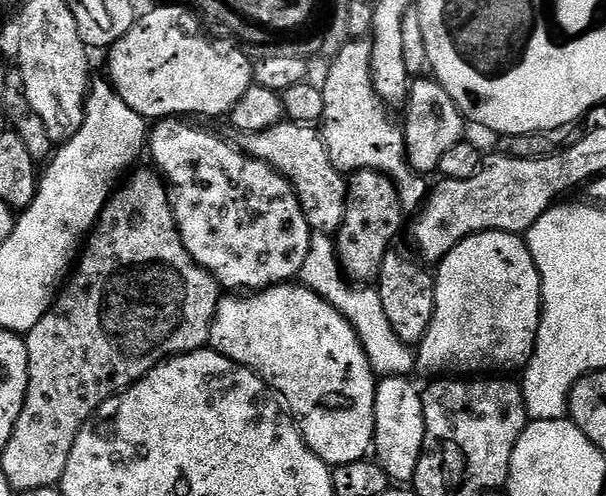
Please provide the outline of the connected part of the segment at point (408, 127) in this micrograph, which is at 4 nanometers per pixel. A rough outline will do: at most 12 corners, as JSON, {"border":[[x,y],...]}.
{"border":[[430,76],[405,103],[408,160],[433,175],[467,119]]}

